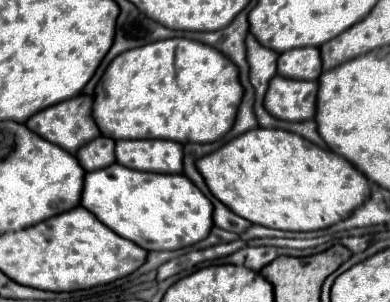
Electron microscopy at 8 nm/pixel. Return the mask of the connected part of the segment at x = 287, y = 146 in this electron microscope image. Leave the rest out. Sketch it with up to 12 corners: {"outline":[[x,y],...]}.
{"outline":[[254,128],[198,160],[234,214],[322,230],[374,182],[340,154]]}

